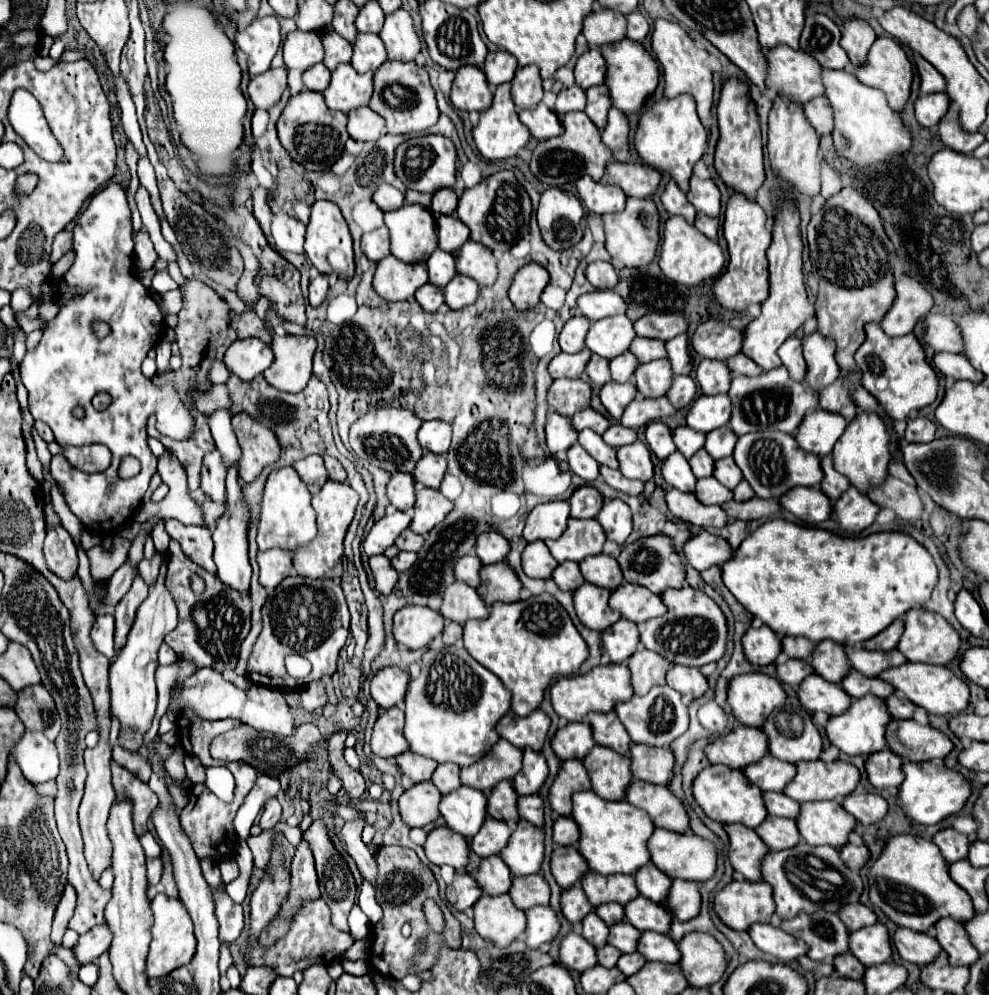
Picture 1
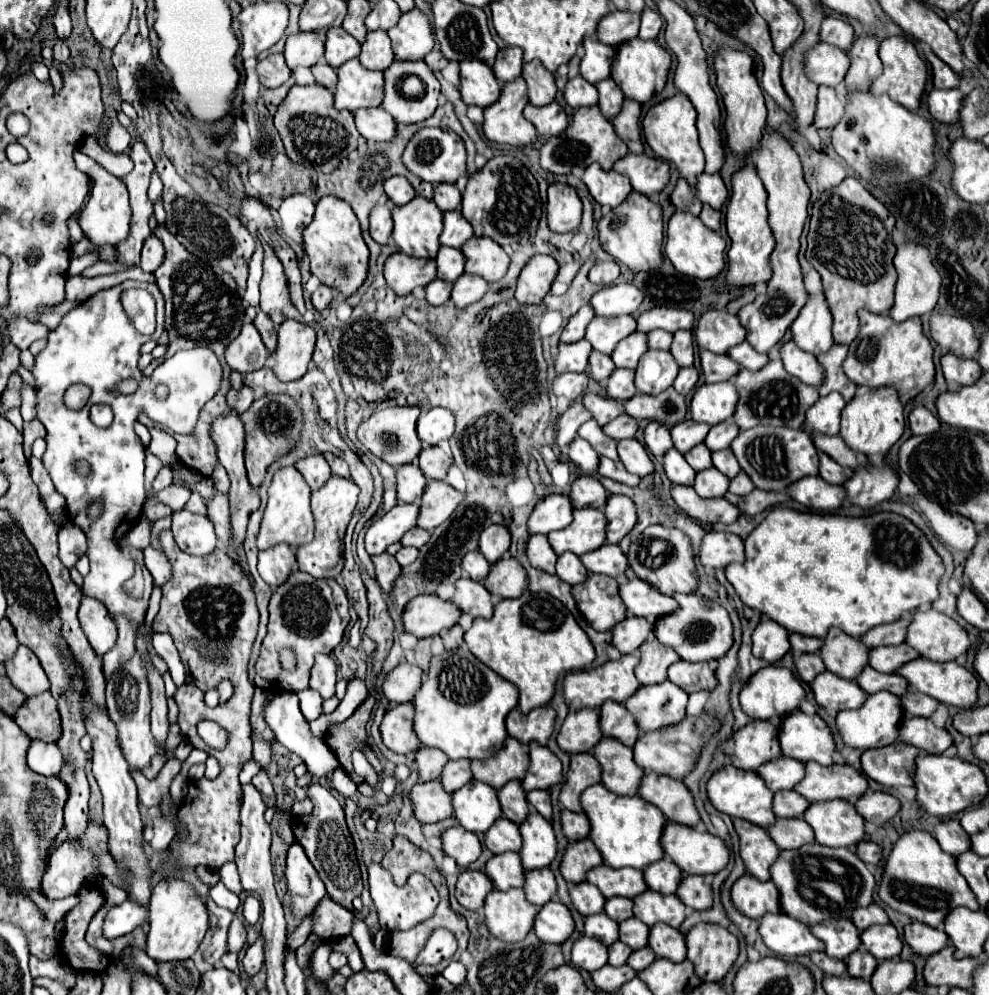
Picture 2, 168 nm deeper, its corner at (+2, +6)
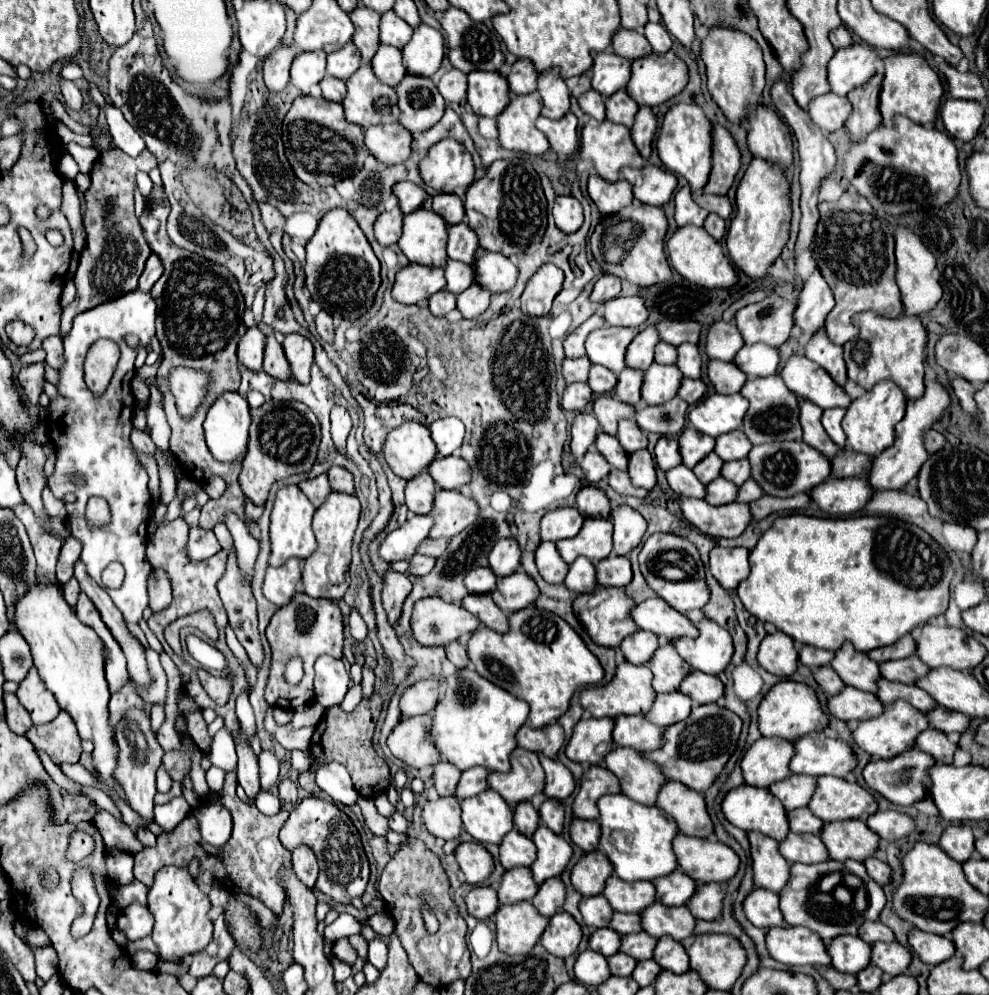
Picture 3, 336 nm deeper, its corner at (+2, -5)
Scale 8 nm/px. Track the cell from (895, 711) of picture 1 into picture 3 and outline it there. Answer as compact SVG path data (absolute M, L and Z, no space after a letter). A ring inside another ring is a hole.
M934 708L932 712L928 712L928 720L930 720L930 726L936 728L936 730L942 730L946 734L950 732L966 732L968 726L970 726L970 716L964 716L960 712L952 712L948 708Z

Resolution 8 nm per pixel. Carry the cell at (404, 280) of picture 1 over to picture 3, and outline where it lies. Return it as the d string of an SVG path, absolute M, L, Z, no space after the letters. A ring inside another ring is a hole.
M408 264L396 274L392 296L402 304L416 304L442 288L446 288L444 268Z

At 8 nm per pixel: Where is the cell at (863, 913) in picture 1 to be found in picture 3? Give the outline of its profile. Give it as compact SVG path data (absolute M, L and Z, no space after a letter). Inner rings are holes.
M878 920L876 922L864 922L858 930L858 936L868 944L874 944L878 940L880 942L894 942L894 932Z

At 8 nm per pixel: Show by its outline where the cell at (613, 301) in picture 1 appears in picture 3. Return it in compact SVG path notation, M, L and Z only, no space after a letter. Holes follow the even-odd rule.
M640 296L614 298L604 304L604 318L610 326L630 326L638 328L646 322L648 310Z

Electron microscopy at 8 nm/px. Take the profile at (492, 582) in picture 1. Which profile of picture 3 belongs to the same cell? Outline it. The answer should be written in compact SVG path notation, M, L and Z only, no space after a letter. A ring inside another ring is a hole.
M518 570L512 576L500 578L498 588L492 592L492 598L506 614L512 614L532 606L540 596L538 592L540 590L534 578L528 576L524 570Z

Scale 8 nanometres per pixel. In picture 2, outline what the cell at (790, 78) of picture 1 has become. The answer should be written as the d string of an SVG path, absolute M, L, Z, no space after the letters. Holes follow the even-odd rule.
M818 43L814 49L804 53L806 77L816 85L836 87L840 81L844 81L848 65L850 59L846 51L840 51L828 43Z

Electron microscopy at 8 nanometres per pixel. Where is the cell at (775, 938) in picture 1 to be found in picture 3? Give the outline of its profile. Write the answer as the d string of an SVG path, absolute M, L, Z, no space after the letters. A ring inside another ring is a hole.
M804 926L770 928L766 936L768 952L786 966L828 966L828 952L820 936Z

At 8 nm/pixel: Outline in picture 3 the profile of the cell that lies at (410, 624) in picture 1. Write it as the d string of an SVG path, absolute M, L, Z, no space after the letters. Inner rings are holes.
M424 598L414 604L412 632L424 646L446 646L462 634L474 632L480 620L458 604L448 604L442 598Z

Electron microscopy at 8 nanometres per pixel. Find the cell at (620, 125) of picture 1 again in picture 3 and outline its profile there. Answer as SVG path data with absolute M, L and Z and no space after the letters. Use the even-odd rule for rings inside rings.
M642 106L636 114L636 122L632 126L632 140L638 148L638 152L642 154L642 158L648 158L652 152L652 140L656 136L656 128L658 128L658 120L654 116L654 112L648 106Z

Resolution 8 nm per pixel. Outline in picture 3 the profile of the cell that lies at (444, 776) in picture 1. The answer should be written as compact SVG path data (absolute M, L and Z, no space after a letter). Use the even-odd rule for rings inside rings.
M474 766L470 770L464 770L462 772L462 778L458 782L458 790L456 790L456 798L458 800L464 800L464 798L470 798L470 796L476 796L484 790L488 790L488 770L486 768L480 768L480 766Z

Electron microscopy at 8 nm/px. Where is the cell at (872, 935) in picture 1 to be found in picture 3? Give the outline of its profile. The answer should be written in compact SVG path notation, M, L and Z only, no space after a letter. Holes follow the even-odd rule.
M898 942L872 944L872 964L876 964L886 976L904 974L912 962L912 954Z

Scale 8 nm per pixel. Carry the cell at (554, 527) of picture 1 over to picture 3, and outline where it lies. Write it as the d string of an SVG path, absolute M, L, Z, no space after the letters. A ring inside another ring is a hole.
M558 508L542 518L542 540L574 538L582 528L584 516L576 508Z

